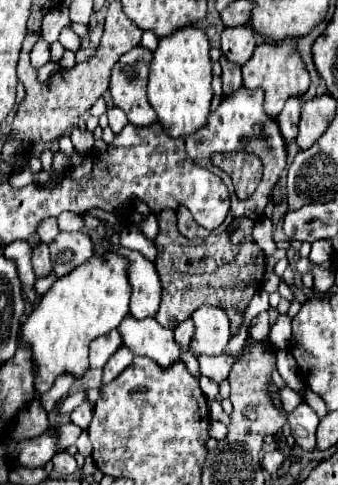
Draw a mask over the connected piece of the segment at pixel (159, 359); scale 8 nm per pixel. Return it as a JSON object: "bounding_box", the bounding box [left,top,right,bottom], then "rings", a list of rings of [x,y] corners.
{"bounding_box":[119,315,181,369],"rings":[[[129,315],[121,321],[119,333],[125,347],[135,355],[151,357],[163,369],[181,361],[181,345],[173,339],[173,331],[161,327],[155,319],[137,321]]]}

